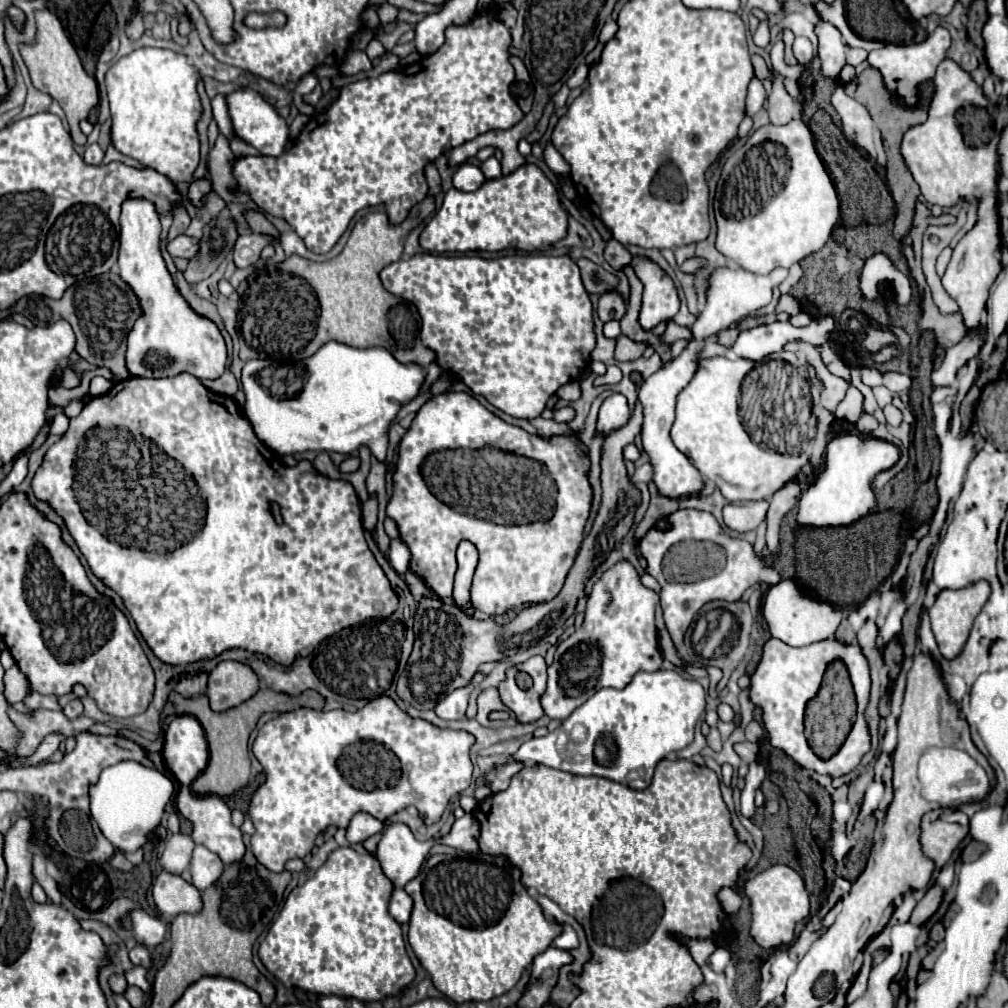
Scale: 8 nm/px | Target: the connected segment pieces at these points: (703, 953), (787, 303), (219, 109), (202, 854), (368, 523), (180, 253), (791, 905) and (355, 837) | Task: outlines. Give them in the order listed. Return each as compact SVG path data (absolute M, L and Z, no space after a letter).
M684 939L684 945L688 947L692 959L694 959L698 965L706 965L706 963L708 963L708 957L710 957L712 951L716 949L714 941L710 941L710 939L694 939L694 941L686 941L686 939Z
M782 295L776 305L776 311L786 311L788 315L796 315L800 311L800 305L792 295Z
M216 95L212 99L212 113L214 113L214 121L220 129L220 133L228 139L234 137L234 131L232 131L232 123L230 123L230 117L228 117L228 107L226 107L226 101L224 101L224 95Z
M196 845L194 853L192 853L192 861L190 861L190 873L192 873L192 883L204 891L206 887L210 887L224 871L224 863L220 861L220 857L212 851L208 851L202 845Z
M370 497L366 503L364 503L364 529L366 531L374 531L376 527L376 513L378 513L378 503L374 497Z
M178 235L176 239L172 239L172 243L168 243L168 253L172 257L184 257L184 259L194 259L200 251L200 245L194 237L188 235Z
M774 865L754 879L744 883L744 895L750 899L754 911L754 939L764 949L776 949L778 945L788 945L794 939L794 927L798 921L808 917L810 903L808 891L804 889L802 877L788 865Z
M356 813L346 829L346 839L350 843L362 843L364 839L368 839L374 833L382 831L382 821L378 821L376 817L368 815L368 813Z

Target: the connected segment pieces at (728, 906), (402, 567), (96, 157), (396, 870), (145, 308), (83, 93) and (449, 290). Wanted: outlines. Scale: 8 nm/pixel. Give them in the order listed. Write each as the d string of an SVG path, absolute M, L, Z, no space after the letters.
M729 887L721 889L718 893L718 900L727 915L734 915L742 905L741 896Z
M392 539L390 543L390 551L388 551L388 557L390 557L390 565L396 573L404 575L408 571L408 561L410 561L410 551L408 547L400 541L400 539Z
M92 143L86 147L86 153L84 153L84 161L90 163L90 165L100 165L104 159L104 151L100 149L98 143Z
M390 823L382 833L376 857L392 885L404 887L418 875L422 861L426 859L432 845L434 839L416 841L412 831L404 823Z
M126 199L122 205L120 217L120 257L118 257L118 275L132 287L138 297L142 315L134 321L132 331L128 333L126 347L126 369L134 377L156 379L156 377L176 377L180 373L190 373L198 379L216 379L226 371L226 343L216 327L216 323L204 315L198 315L188 301L178 291L172 273L168 271L164 257L160 253L160 217L154 211L154 205L146 199Z
M42 9L36 13L36 27L38 27L38 35L36 35L36 45L34 47L20 47L22 59L30 71L30 79L32 85L36 85L40 91L46 91L52 99L56 99L60 103L60 107L66 113L68 119L68 127L70 127L70 135L72 141L76 145L86 145L86 135L80 131L78 123L88 115L88 111L98 103L98 87L96 87L96 79L90 77L82 63L80 57L74 49L74 45L70 43L70 39L66 37L60 19L50 13L48 9Z
M512 255L498 259L440 257L432 261L440 263L424 263L422 271L382 271L380 281L386 291L418 309L422 317L422 343L436 353L442 375L460 379L474 395L482 395L496 409L512 417L538 417L550 395L584 371L596 345L592 303L578 277L576 263L566 255Z

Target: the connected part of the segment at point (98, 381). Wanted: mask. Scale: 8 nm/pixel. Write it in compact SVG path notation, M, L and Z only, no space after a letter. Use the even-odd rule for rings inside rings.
M94 377L92 381L90 381L90 397L98 397L98 395L104 395L108 389L112 387L112 383L108 381L108 379L104 379L104 377Z

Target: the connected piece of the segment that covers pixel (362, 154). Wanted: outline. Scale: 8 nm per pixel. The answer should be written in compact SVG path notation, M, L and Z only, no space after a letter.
M482 13L478 17L474 17L468 25L462 27L450 27L446 31L446 43L432 55L422 57L418 63L412 63L406 67L406 75L402 69L394 69L394 71L386 71L374 79L362 79L356 83L348 83L340 89L340 97L322 113L312 115L312 119L306 123L306 127L302 129L302 137L296 141L296 145L282 153L280 157L266 157L266 155L258 155L258 157L240 157L234 161L232 165L232 175L238 183L238 187L232 193L248 193L250 199L256 203L258 209L262 209L264 213L272 215L272 217L280 217L286 219L286 223L290 227L294 227L296 235L306 243L306 247L314 253L328 253L336 241L342 237L342 233L346 231L346 227L350 225L350 219L356 215L356 211L364 209L364 207L372 207L372 205L384 205L386 207L386 215L388 221L392 225L402 223L408 215L408 211L412 209L412 205L420 203L426 193L428 193L428 183L424 177L424 167L428 163L434 163L444 151L450 151L452 147L462 145L464 141L470 141L482 133L486 133L488 129L510 129L514 127L520 119L522 119L522 111L516 105L516 101L510 97L510 81L514 81L514 69L508 61L508 47L510 47L510 29L500 23L492 13Z

